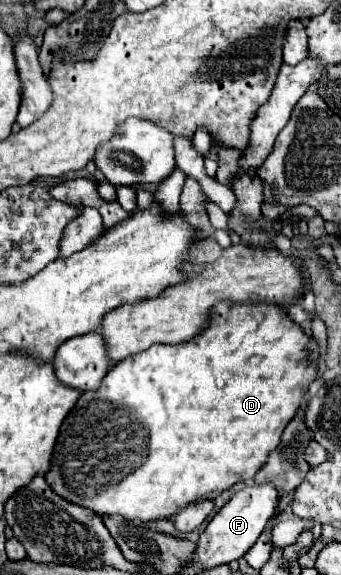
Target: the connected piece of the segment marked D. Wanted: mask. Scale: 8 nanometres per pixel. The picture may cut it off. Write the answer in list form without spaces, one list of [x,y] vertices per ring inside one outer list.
[[[221,303],[213,311],[213,325],[201,333],[201,337],[189,341],[189,343],[179,343],[179,345],[151,345],[147,351],[129,355],[123,361],[119,361],[109,373],[105,375],[105,381],[101,389],[97,391],[85,391],[77,405],[71,409],[71,413],[65,417],[53,457],[51,457],[51,467],[45,473],[47,485],[65,501],[75,503],[79,507],[91,509],[99,517],[107,515],[117,515],[127,521],[157,521],[157,519],[171,519],[175,513],[181,511],[181,507],[187,507],[191,503],[197,503],[207,497],[217,497],[231,485],[239,481],[249,481],[255,477],[255,473],[265,465],[267,455],[277,449],[281,441],[281,433],[285,425],[293,419],[293,413],[303,403],[303,397],[307,393],[307,387],[311,381],[317,377],[315,365],[309,363],[307,359],[307,345],[309,337],[303,333],[303,329],[293,323],[283,309],[277,309],[277,305],[233,305],[233,303]]]

